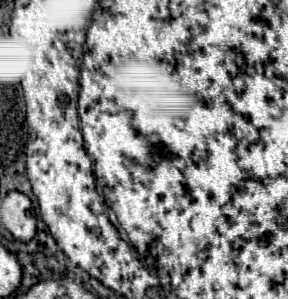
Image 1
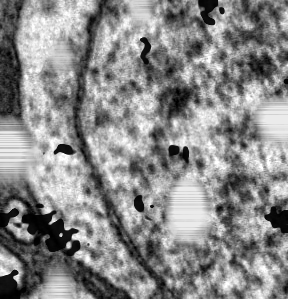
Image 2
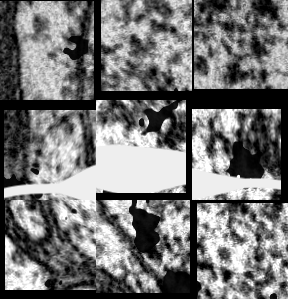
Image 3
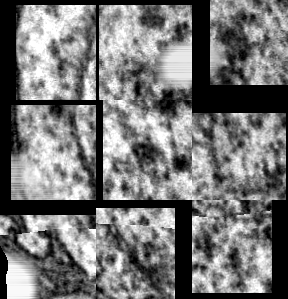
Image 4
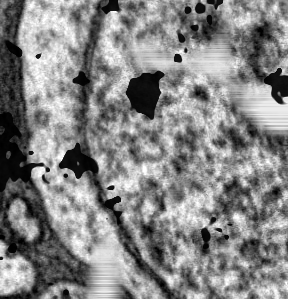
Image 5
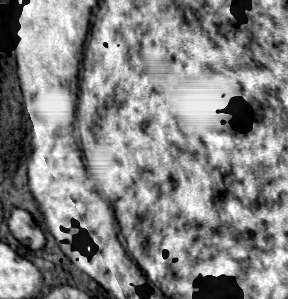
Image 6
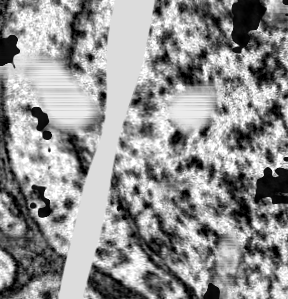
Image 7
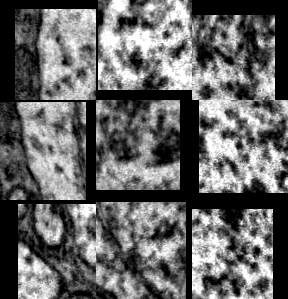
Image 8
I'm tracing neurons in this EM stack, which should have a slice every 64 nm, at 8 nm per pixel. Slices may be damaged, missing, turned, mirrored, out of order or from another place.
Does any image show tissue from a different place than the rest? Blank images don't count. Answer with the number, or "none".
none

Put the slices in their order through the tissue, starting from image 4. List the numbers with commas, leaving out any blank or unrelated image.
4, 1, 2, 7, 6, 5, 3, 8

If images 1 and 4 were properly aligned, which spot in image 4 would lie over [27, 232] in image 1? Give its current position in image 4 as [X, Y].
[41, 249]

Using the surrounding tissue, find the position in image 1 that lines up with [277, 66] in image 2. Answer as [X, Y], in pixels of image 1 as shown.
[281, 70]

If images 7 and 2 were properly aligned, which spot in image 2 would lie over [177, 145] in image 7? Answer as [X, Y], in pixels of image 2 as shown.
[158, 141]

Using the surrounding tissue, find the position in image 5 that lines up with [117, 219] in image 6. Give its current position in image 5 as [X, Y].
[124, 230]

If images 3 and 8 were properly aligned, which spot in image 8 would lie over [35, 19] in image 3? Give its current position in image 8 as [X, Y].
[55, 42]

